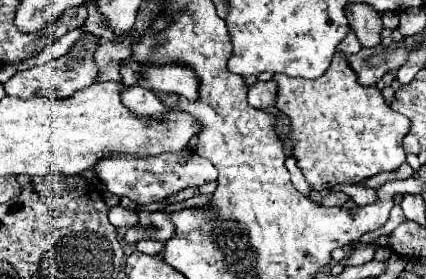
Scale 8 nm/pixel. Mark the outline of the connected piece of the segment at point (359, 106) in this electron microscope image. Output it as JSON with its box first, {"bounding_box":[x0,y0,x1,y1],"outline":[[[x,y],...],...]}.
{"bounding_box":[274,54,410,190],"outline":[[[336,54],[328,72],[316,80],[304,78],[290,78],[284,74],[274,76],[278,84],[278,100],[276,108],[284,110],[292,122],[292,142],[294,142],[294,156],[298,166],[302,168],[308,184],[314,190],[330,190],[342,184],[362,184],[366,178],[398,170],[404,164],[406,154],[402,150],[402,140],[410,132],[410,120],[402,114],[396,114],[382,98],[376,86],[362,86],[356,80],[356,74],[346,62],[344,54]]]}

